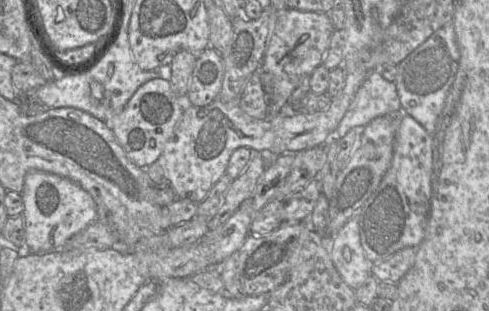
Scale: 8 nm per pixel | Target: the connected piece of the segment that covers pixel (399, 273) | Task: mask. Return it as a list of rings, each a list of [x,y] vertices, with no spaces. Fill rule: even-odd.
[[[405,247],[385,261],[373,263],[372,275],[378,281],[398,283],[414,265],[416,252],[415,247]]]

